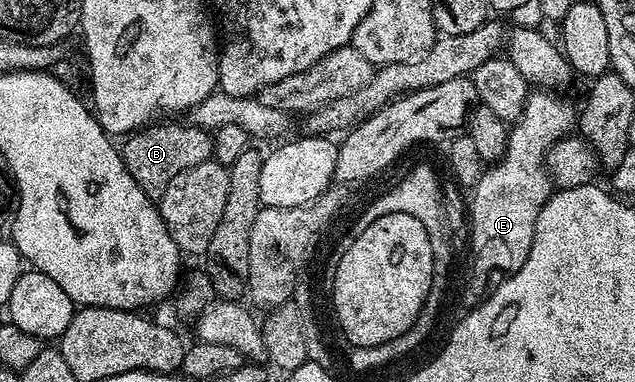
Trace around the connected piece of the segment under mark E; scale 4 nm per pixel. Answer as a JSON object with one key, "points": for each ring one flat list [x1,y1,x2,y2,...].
{"points":[[541,88,527,93,524,112,518,121,509,127,507,146,503,156,497,162,487,165,482,171,480,180,472,187,474,194,470,198,470,246,474,249,474,271,470,274,470,287,466,294,473,300,486,297,488,291,497,286,499,281,522,267,528,260,528,252,532,248,532,240,536,232,536,220,540,216,540,208,550,199,552,179,546,169,546,154,561,138,573,135,579,111,561,93]]}

